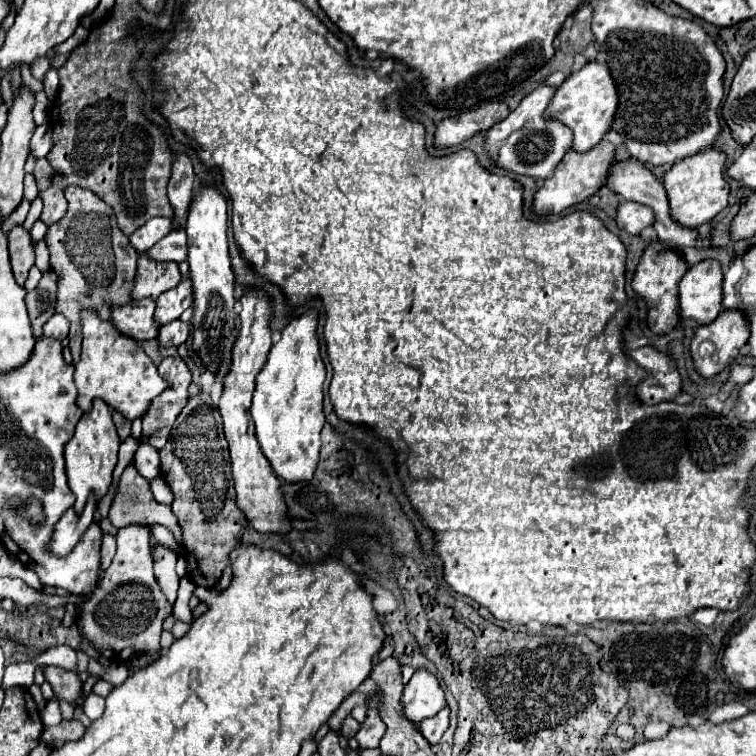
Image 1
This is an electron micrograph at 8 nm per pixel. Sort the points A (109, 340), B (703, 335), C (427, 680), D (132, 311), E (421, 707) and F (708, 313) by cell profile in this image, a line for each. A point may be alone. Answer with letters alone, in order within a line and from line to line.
A
B
C E
D
F

